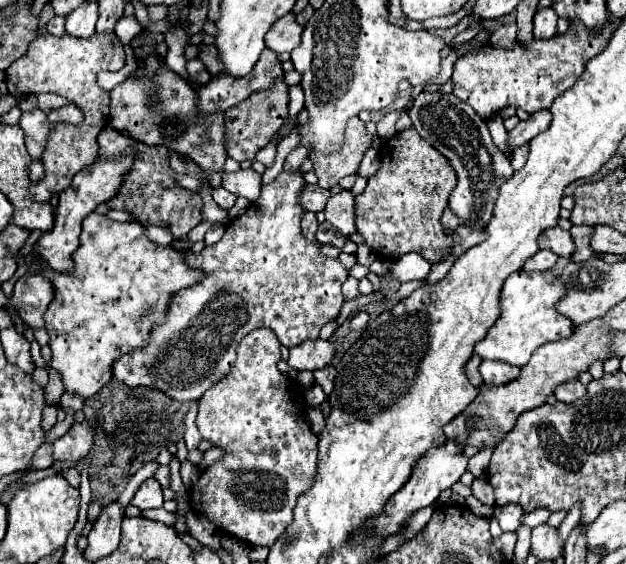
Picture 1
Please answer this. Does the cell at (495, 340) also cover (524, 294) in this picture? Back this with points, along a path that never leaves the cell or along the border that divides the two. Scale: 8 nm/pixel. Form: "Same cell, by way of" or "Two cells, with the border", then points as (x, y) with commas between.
Same cell, by way of (514, 319)

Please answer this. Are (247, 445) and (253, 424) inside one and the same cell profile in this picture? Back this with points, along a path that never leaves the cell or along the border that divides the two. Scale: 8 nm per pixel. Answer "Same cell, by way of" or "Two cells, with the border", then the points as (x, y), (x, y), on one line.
Same cell, by way of (248, 435)

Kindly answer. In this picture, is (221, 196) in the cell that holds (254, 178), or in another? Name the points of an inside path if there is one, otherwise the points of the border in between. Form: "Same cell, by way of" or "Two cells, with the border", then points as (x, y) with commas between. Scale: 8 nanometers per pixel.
Two cells, with the border (222, 186), (224, 189), (226, 189), (226, 191), (233, 193), (237, 198)

